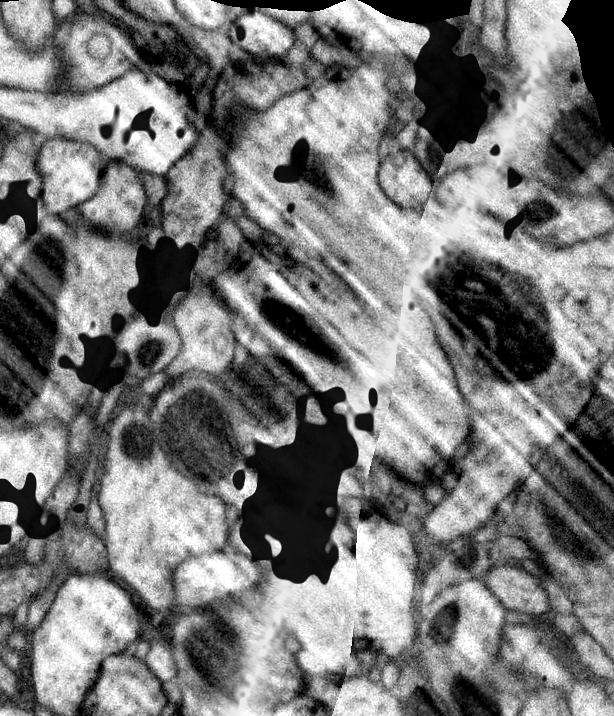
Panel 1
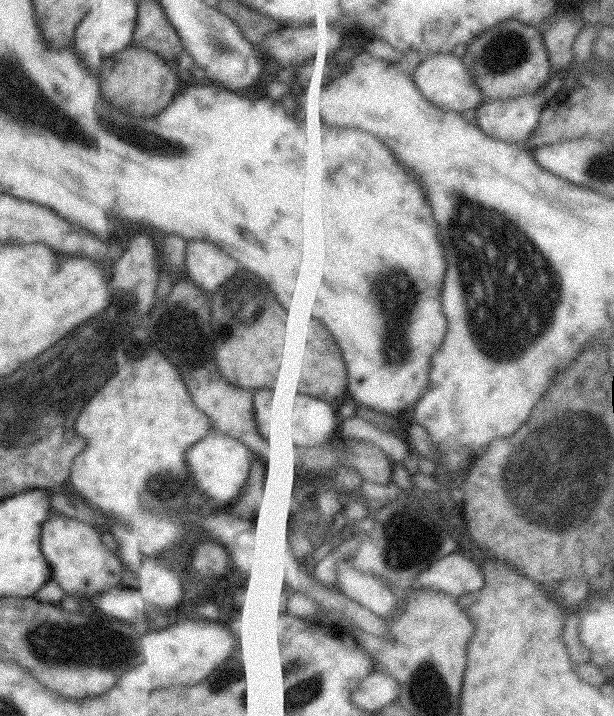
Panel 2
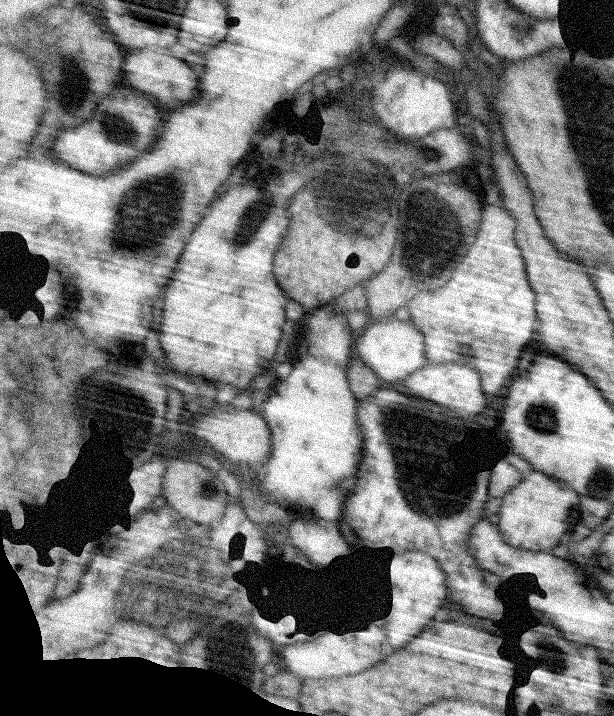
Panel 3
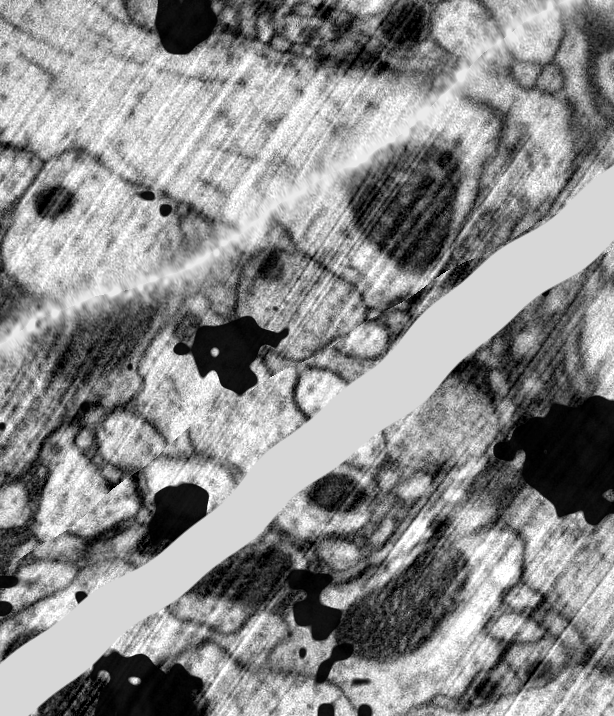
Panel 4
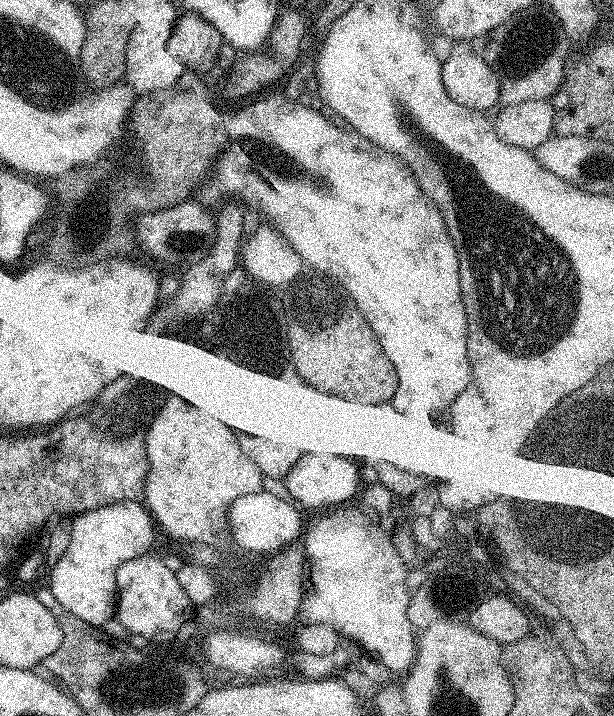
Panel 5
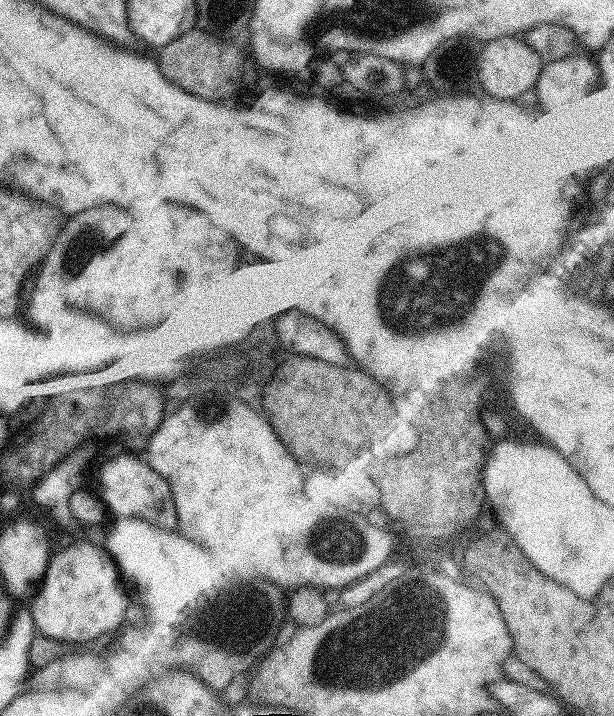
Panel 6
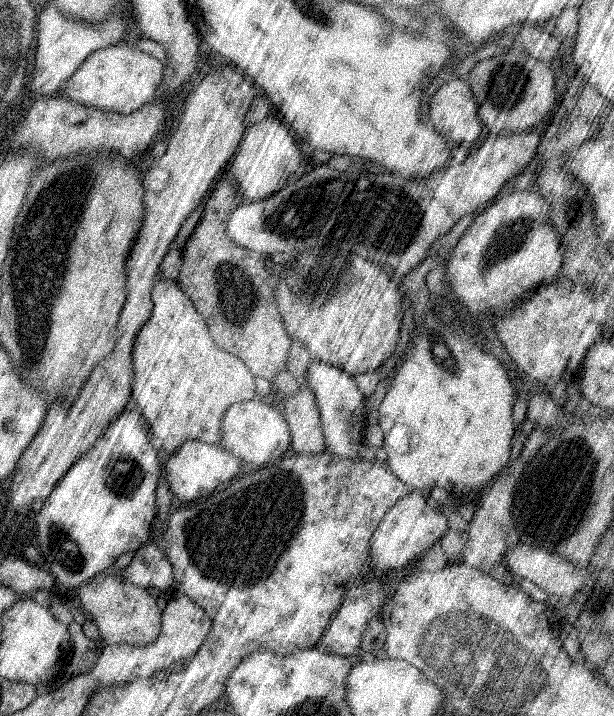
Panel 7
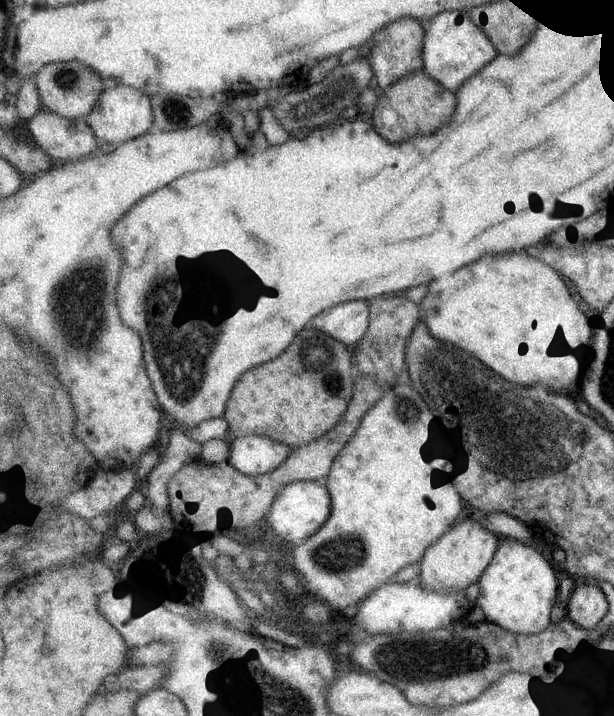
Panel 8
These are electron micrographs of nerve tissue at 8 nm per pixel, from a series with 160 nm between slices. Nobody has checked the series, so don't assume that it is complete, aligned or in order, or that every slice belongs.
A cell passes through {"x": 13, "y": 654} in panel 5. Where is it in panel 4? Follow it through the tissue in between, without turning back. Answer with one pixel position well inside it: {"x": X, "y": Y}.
{"x": 9, "y": 505}

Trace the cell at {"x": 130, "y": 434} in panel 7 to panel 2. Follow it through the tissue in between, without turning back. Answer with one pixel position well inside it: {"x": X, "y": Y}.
{"x": 8, "y": 558}

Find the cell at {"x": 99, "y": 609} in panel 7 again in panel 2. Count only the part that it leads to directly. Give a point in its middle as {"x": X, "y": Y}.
{"x": 80, "y": 563}

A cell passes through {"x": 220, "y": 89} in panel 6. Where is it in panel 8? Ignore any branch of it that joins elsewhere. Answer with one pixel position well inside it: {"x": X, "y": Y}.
{"x": 417, "y": 99}

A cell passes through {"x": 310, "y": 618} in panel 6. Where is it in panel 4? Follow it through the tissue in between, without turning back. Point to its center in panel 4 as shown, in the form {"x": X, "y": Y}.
{"x": 340, "y": 555}

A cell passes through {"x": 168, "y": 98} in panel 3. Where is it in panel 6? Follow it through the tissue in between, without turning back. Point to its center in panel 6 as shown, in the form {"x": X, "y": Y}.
{"x": 563, "y": 88}

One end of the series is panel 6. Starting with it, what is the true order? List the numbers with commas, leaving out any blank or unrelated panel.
6, 4, 8, 2, 5, 1, 3, 7

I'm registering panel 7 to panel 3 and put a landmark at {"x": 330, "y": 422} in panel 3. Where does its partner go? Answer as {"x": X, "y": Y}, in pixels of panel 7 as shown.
{"x": 336, "y": 504}

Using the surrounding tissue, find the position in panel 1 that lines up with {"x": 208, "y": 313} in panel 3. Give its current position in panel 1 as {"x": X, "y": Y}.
{"x": 441, "y": 420}

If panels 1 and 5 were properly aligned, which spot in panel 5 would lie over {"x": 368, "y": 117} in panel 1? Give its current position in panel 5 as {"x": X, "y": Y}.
{"x": 431, "y": 15}

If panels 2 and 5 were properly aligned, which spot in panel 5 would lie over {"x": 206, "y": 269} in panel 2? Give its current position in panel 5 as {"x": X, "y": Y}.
{"x": 274, "y": 283}

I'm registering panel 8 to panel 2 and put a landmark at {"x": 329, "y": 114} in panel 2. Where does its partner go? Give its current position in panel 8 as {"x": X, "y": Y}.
{"x": 247, "y": 149}

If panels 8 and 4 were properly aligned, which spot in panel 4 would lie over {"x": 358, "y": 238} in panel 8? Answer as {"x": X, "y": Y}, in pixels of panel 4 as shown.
{"x": 215, "y": 153}

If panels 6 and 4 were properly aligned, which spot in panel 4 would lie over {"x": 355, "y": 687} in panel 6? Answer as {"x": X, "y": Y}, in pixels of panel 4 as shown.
{"x": 389, "y": 646}

